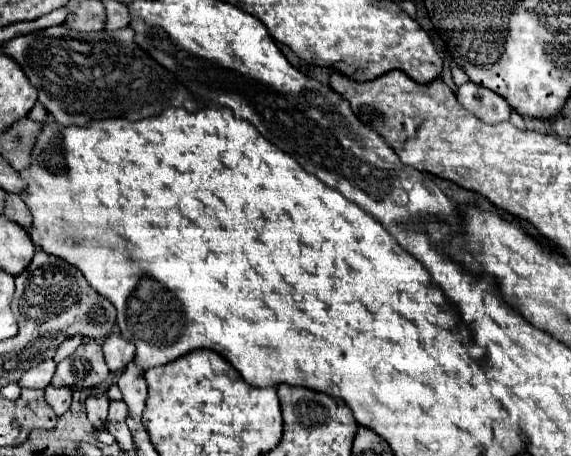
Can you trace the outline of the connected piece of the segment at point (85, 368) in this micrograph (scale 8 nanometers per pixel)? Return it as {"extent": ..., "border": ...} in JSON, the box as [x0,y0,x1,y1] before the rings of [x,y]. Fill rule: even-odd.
{"extent":[51,341,109,389],"border":[[[85,341],[77,347],[75,355],[63,359],[57,365],[51,385],[67,387],[75,385],[77,389],[89,389],[103,383],[109,377],[109,369],[103,361],[101,345],[95,341]]]}

